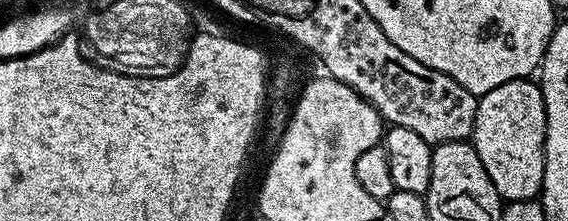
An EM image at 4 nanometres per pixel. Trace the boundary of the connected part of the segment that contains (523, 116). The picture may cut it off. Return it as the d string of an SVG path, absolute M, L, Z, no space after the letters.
M518 78L509 84L501 84L501 88L493 88L493 92L479 98L473 145L477 156L481 156L481 164L485 164L485 172L489 172L489 180L493 180L493 188L497 188L500 198L507 202L538 199L543 189L543 145L547 139L547 113L543 91L533 83L526 78Z

